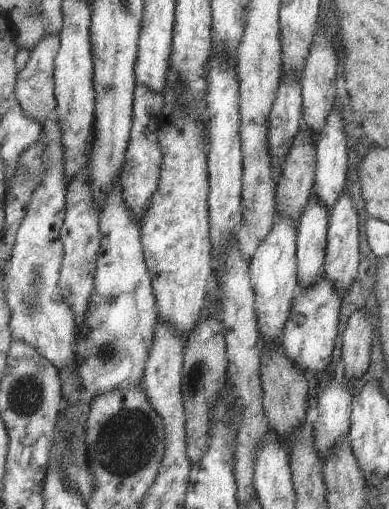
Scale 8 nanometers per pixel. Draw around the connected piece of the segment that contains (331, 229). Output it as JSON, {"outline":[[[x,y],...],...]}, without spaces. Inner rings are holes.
{"outline":[[[340,192],[334,206],[327,213],[327,228],[325,235],[325,248],[323,258],[323,274],[334,284],[334,290],[341,296],[352,286],[358,267],[358,222],[356,210],[352,206],[352,200],[346,192]]]}

